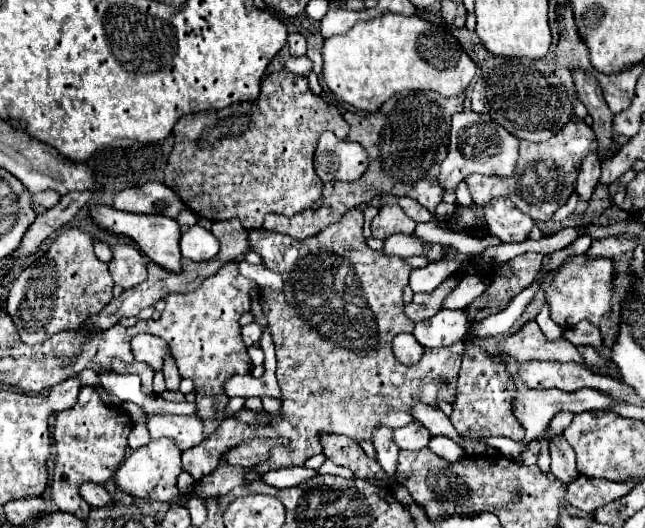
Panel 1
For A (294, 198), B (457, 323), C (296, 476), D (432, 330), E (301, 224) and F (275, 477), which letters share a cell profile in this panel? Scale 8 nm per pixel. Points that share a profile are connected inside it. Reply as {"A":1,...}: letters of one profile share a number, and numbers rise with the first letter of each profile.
{"A":1,"B":2,"C":3,"D":2,"E":4,"F":3}

